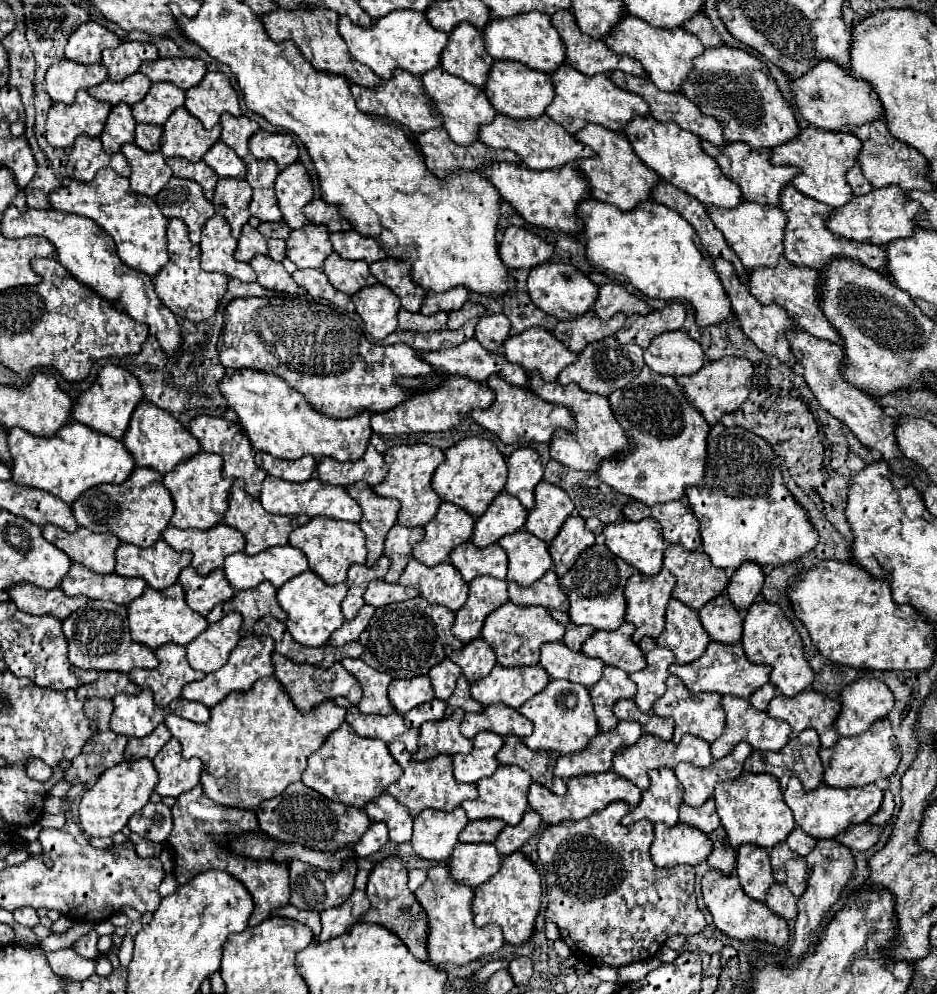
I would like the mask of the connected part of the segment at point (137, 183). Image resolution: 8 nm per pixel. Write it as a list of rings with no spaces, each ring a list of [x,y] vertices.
[[[135,143],[123,145],[121,153],[127,157],[133,173],[129,177],[131,189],[139,195],[155,197],[171,179],[171,169],[163,159],[163,153],[147,153],[139,149]]]

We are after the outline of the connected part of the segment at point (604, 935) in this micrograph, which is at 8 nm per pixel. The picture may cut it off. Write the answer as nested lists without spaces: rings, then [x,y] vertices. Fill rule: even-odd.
[[[615,801],[581,821],[563,821],[559,825],[549,825],[539,835],[537,843],[539,859],[543,863],[547,881],[545,919],[559,925],[561,939],[569,945],[571,953],[589,967],[623,967],[633,961],[655,957],[667,937],[675,933],[689,937],[699,933],[707,925],[695,901],[693,867],[657,867],[649,855],[649,847],[653,843],[653,823],[639,821],[625,827],[621,825],[621,819],[627,813],[629,805],[623,801]]]

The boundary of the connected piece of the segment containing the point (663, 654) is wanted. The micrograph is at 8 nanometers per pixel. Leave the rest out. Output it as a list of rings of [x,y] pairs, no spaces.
[[[643,637],[639,647],[647,659],[647,667],[639,673],[633,673],[631,679],[637,683],[637,695],[635,695],[637,707],[643,713],[649,713],[653,703],[665,693],[669,665],[675,661],[675,655],[671,653],[671,649],[659,647],[651,637]]]

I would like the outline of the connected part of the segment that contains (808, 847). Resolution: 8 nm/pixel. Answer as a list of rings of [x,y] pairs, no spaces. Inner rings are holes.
[[[795,827],[795,829],[789,833],[789,837],[787,837],[787,845],[791,847],[791,851],[795,851],[795,853],[801,855],[801,857],[807,857],[807,855],[813,851],[815,843],[817,843],[817,839],[813,839],[811,835],[807,835],[807,833],[805,833],[803,829],[799,829],[799,827]]]

